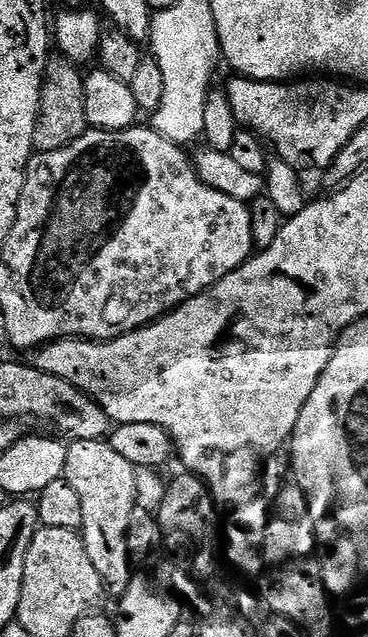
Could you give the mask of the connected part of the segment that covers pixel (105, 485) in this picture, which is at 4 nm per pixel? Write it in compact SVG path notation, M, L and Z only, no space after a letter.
M78 436L67 445L67 463L63 480L71 483L83 503L83 527L79 530L85 540L85 550L99 571L99 579L105 584L106 594L119 599L127 591L131 576L131 562L127 551L127 523L131 523L131 511L137 506L135 495L135 467L112 443L96 437Z

